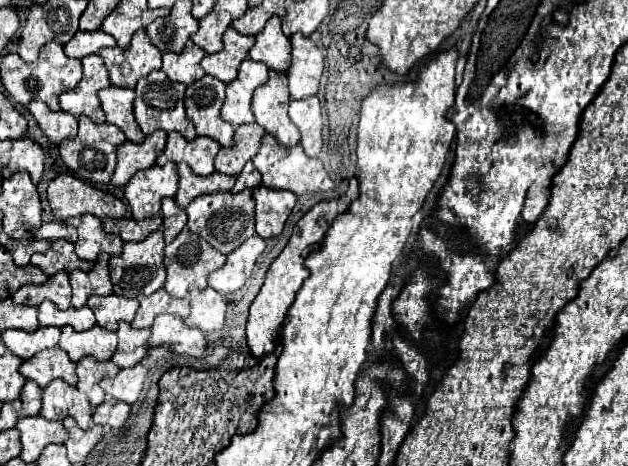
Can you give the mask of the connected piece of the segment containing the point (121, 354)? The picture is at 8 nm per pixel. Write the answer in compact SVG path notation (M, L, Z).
M120 323L116 333L118 333L118 347L112 355L112 363L116 363L120 369L132 367L148 355L146 341L150 337L150 329L142 331L130 327L128 323Z

